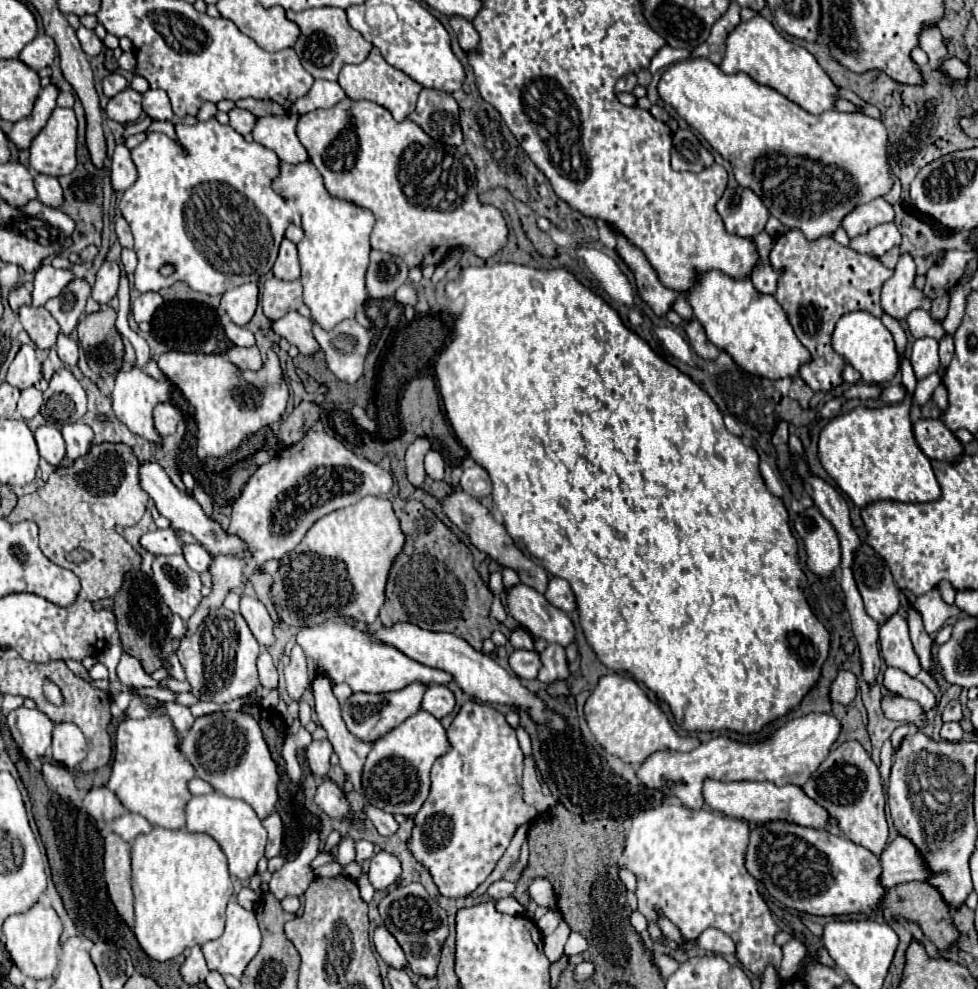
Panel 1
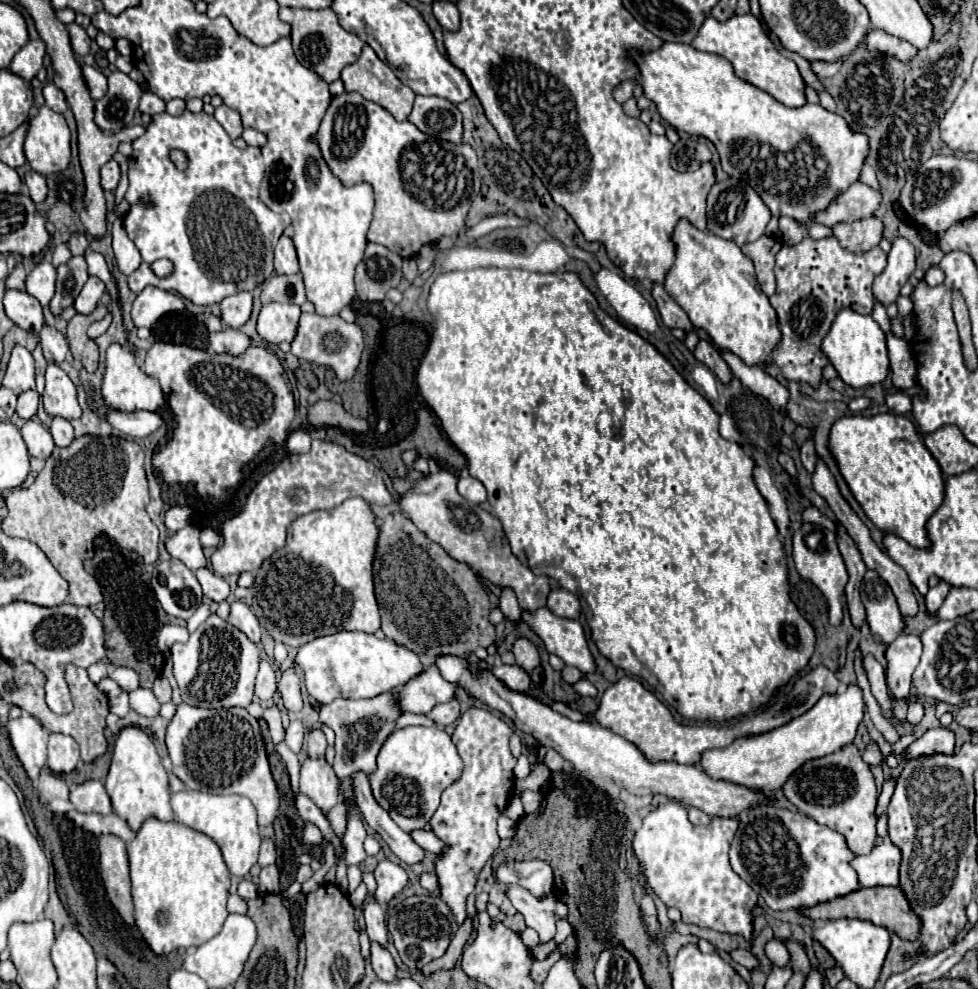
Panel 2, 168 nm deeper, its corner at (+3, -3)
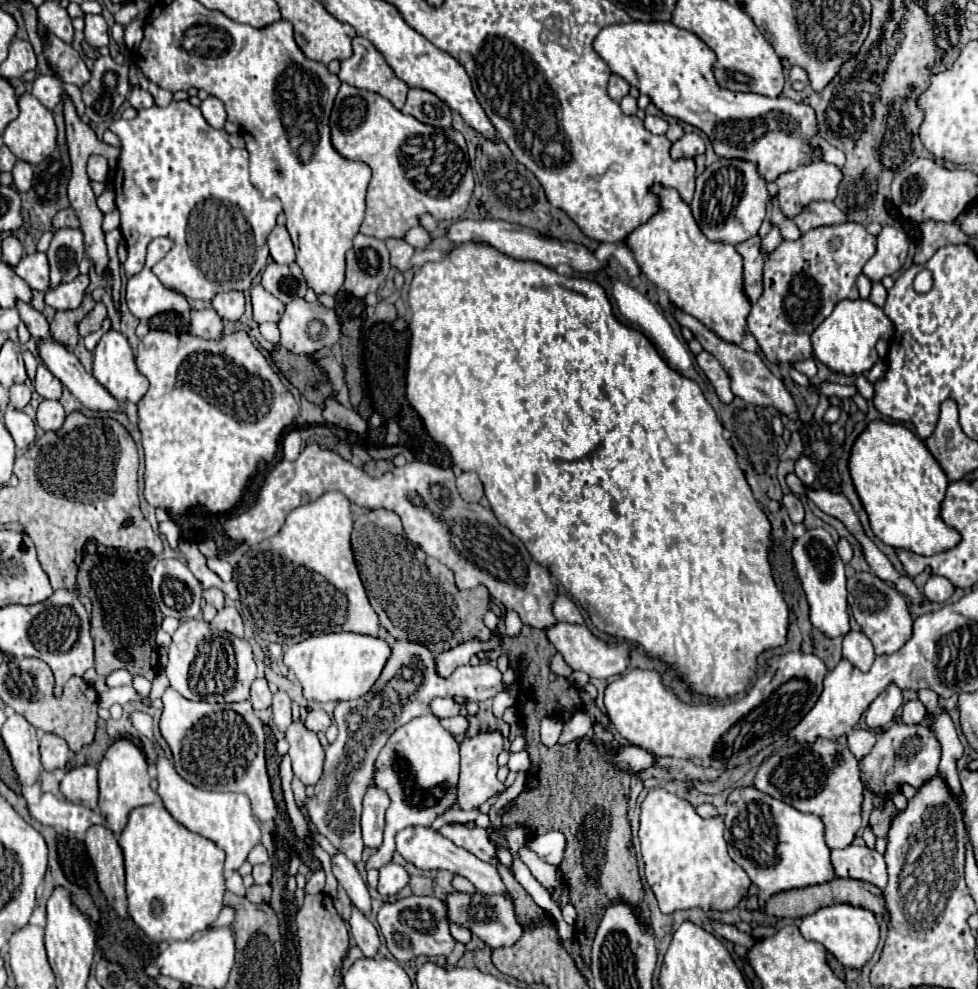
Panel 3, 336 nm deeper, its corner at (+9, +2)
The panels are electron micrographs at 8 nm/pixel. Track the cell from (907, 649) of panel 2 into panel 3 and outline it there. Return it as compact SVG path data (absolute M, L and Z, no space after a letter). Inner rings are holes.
M890 684L884 688L884 692L870 704L868 712L866 712L866 724L870 728L878 728L878 726L886 726L896 710L902 706L902 690L896 684Z

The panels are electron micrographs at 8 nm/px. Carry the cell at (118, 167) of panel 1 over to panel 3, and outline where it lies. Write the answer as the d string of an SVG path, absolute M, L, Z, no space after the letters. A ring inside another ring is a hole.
M90 156L90 160L88 160L88 176L90 176L90 180L106 182L108 160L104 156Z

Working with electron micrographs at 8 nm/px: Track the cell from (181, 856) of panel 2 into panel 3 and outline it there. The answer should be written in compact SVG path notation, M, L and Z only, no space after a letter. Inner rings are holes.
M148 804L134 808L126 828L122 830L118 844L122 848L126 864L126 892L128 892L128 914L134 924L156 944L170 940L188 940L196 932L204 932L220 914L224 902L224 850L212 840L202 838L180 822L176 822L164 806Z

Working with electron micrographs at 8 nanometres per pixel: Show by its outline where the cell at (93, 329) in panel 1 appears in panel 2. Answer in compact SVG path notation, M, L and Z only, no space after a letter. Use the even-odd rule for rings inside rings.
M98 303L96 309L90 313L90 315L74 315L70 321L68 321L68 347L70 347L70 353L76 361L82 363L82 367L88 371L88 373L94 373L96 367L98 367L98 347L96 343L86 335L86 329L90 327L90 323L102 319L104 315L108 313L108 309Z

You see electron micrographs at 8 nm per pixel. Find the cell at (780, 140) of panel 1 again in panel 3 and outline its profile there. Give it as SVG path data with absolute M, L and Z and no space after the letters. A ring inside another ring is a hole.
M668 22L614 24L606 26L598 34L594 40L594 50L614 74L622 76L630 86L636 86L640 94L650 96L664 116L672 116L700 128L710 138L714 152L720 158L754 160L754 164L758 164L758 174L766 182L776 180L778 172L790 172L794 164L802 164L802 156L814 156L814 160L822 160L822 152L810 144L810 140L818 136L818 124L810 104L800 104L790 98L768 98L752 92L730 92L726 88L718 88L718 82L714 80L714 50L688 30Z

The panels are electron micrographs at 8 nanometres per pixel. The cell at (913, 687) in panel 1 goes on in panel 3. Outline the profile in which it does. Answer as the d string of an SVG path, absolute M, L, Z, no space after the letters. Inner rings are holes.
M910 700L908 704L904 704L902 720L904 720L904 724L920 724L924 714L926 714L926 708L922 706L922 702L920 700Z

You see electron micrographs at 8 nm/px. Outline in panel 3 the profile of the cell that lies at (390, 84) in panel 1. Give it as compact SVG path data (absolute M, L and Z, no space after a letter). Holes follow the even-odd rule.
M356 36L352 40L352 48L354 54L340 62L340 82L346 82L360 90L378 92L380 96L386 96L386 100L390 100L394 108L400 110L406 102L408 86L394 76L392 68L386 64L382 54L372 46L370 40Z

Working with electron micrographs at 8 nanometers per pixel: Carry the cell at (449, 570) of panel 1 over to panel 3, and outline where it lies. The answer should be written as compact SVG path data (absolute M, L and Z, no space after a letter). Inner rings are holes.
M372 510L362 514L354 522L352 532L352 550L360 570L360 578L368 592L370 604L380 618L380 624L396 638L396 640L410 640L418 644L426 644L432 654L446 652L466 640L488 640L490 630L484 624L484 614L488 610L490 592L484 586L476 586L470 590L460 590L454 584L454 572L446 568L442 562L428 558L422 548L410 544L406 532L402 528L400 518L390 510Z

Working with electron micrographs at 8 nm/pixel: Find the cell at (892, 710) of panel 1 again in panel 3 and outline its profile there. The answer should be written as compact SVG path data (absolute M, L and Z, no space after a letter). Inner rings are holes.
M850 632L850 634L844 636L842 654L844 654L846 660L850 660L862 672L868 672L870 670L870 664L876 658L874 646L870 644L870 640L862 632Z

